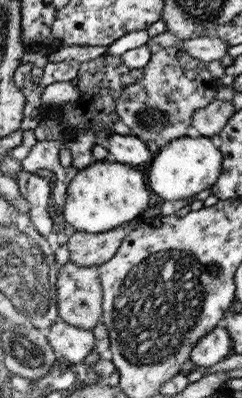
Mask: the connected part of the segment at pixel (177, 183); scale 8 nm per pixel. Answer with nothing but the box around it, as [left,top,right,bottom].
[147,135,223,200]

